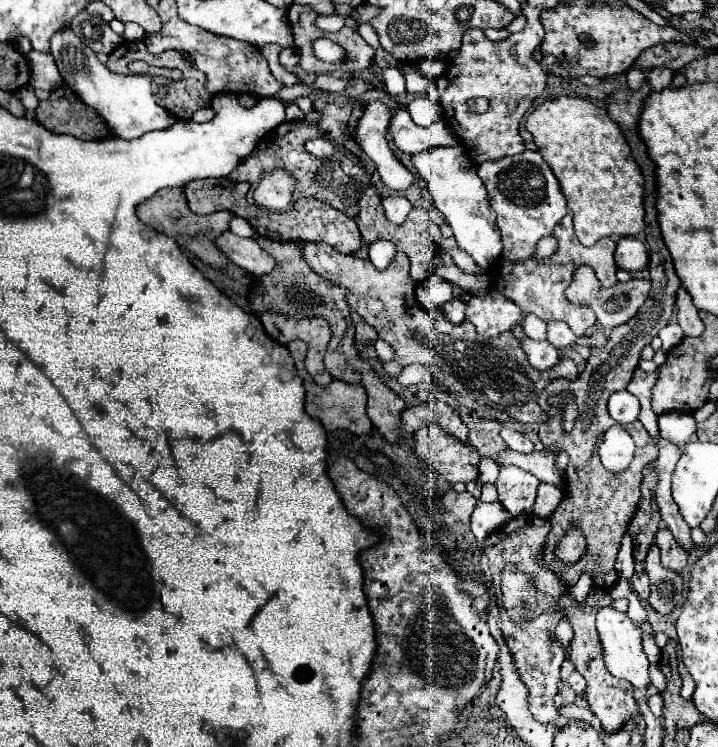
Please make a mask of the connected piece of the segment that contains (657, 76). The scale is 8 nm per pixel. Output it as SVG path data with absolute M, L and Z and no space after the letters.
M653 69L647 73L647 79L649 79L649 89L651 91L663 91L665 87L669 87L671 79L673 79L673 73L667 71L667 69Z

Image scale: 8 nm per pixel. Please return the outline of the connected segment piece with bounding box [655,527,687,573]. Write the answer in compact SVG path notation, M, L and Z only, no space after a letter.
M667 527L659 529L659 533L655 537L655 543L661 549L663 567L681 573L683 567L687 565L687 555L685 555L685 551L681 551L681 545L673 539L673 535L671 535L671 531Z

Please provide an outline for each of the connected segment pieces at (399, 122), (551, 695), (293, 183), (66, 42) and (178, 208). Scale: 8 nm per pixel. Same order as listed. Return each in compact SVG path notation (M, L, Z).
M403 107L397 109L397 115L393 117L389 131L395 145L411 155L427 151L431 147L455 147L455 143L459 141L451 125L449 123L443 125L443 119L439 119L429 127L421 127L413 123L407 109Z
M498 598L500 609L500 625L519 669L521 681L525 681L529 689L529 707L533 711L533 717L541 723L555 723L559 719L559 711L555 707L555 695L559 693L559 673L561 673L561 663L565 659L565 651L555 643L555 627L561 621L559 613L545 613L535 617L529 627L517 627L511 623L509 615L505 615L505 621L501 621L501 611L506 611L501 605L501 598Z
M285 167L273 169L253 193L253 199L259 207L269 211L285 211L293 203L293 191L297 187L297 179Z
M71 29L57 31L51 37L51 55L59 67L65 85L91 109L95 109L109 131L119 139L137 139L155 129L169 129L177 119L153 101L151 79L147 75L117 75L109 71L97 55Z
M161 189L151 199L141 203L137 207L137 215L143 219L143 223L151 225L155 231L173 237L183 249L195 253L203 263L207 263L213 269L227 269L229 259L223 255L223 251L215 245L215 239L221 237L229 229L231 213L229 211L217 211L211 215L195 215L185 199L183 189Z

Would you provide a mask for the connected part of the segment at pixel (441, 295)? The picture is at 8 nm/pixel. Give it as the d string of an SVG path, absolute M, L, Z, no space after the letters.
M433 273L419 283L415 295L423 307L427 307L429 311L437 311L437 307L443 307L443 303L453 299L453 285Z

